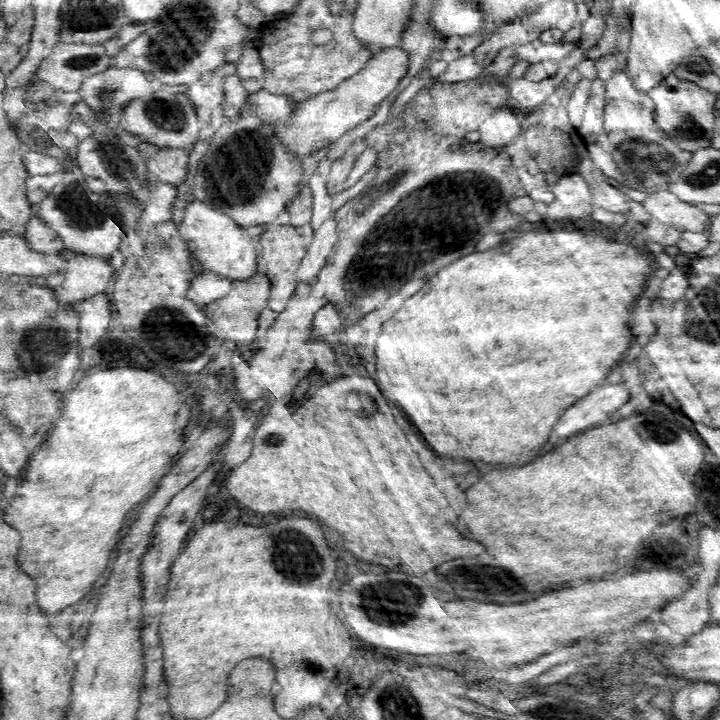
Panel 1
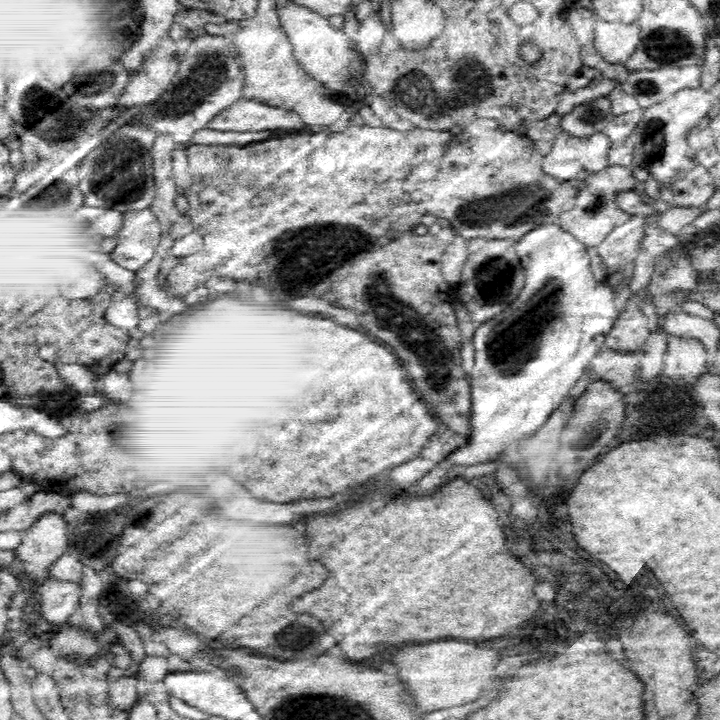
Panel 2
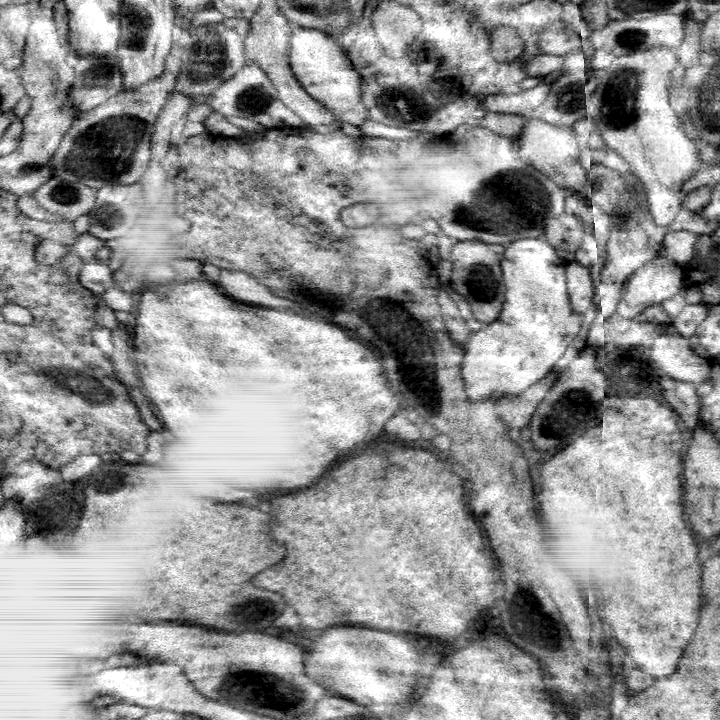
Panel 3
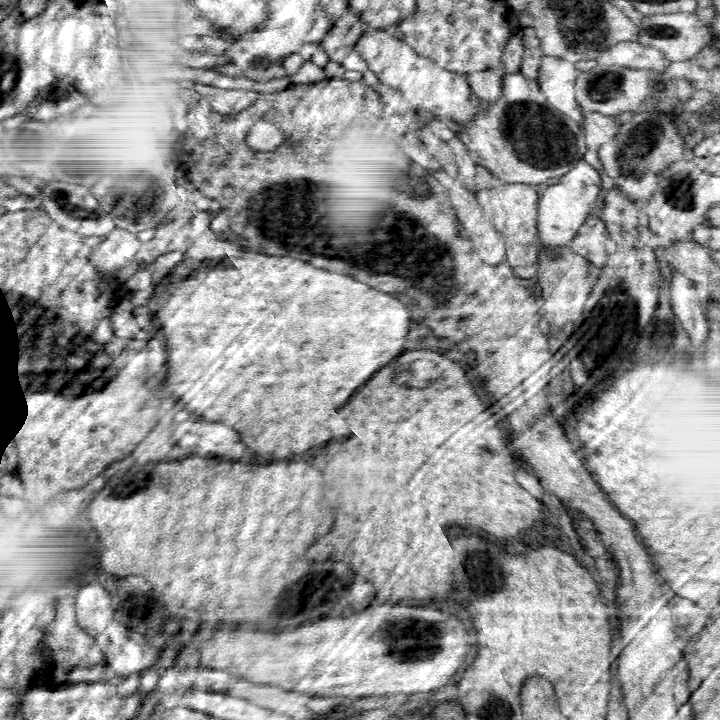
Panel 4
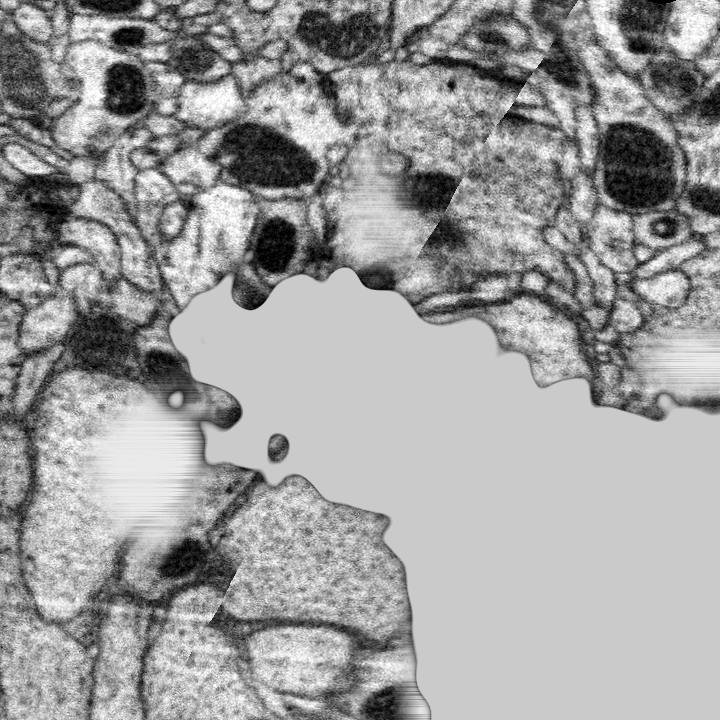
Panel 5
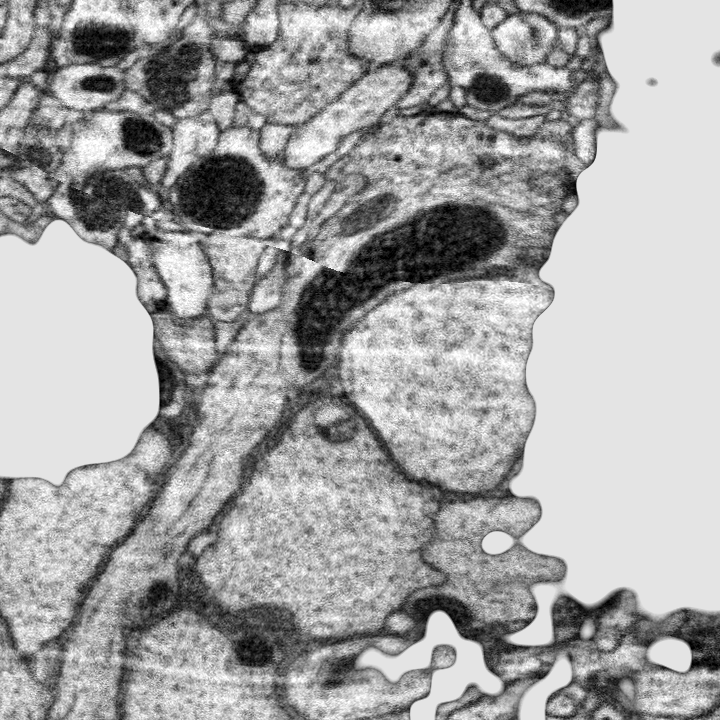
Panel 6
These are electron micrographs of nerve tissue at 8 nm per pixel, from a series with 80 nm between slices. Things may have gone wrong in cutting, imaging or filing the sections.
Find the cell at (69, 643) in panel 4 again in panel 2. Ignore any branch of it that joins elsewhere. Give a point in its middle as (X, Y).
(60, 600)

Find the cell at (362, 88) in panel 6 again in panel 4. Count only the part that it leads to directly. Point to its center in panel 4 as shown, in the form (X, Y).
(424, 84)

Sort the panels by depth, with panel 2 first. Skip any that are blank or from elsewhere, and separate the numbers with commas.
2, 5, 3, 6, 4, 1

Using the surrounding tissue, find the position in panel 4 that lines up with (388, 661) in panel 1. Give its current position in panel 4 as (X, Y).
(406, 703)

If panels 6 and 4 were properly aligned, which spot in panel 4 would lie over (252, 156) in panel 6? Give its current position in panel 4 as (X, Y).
(500, 100)

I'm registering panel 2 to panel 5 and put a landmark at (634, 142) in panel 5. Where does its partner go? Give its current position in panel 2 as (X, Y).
(122, 149)

